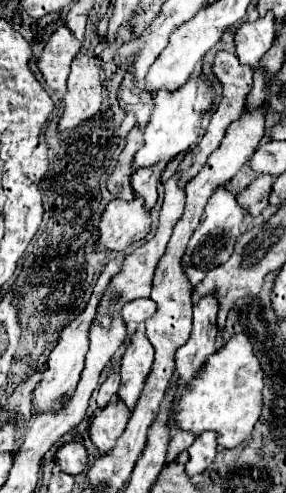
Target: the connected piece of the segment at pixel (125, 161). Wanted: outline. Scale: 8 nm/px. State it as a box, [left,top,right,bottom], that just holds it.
[108,125,144,201]

